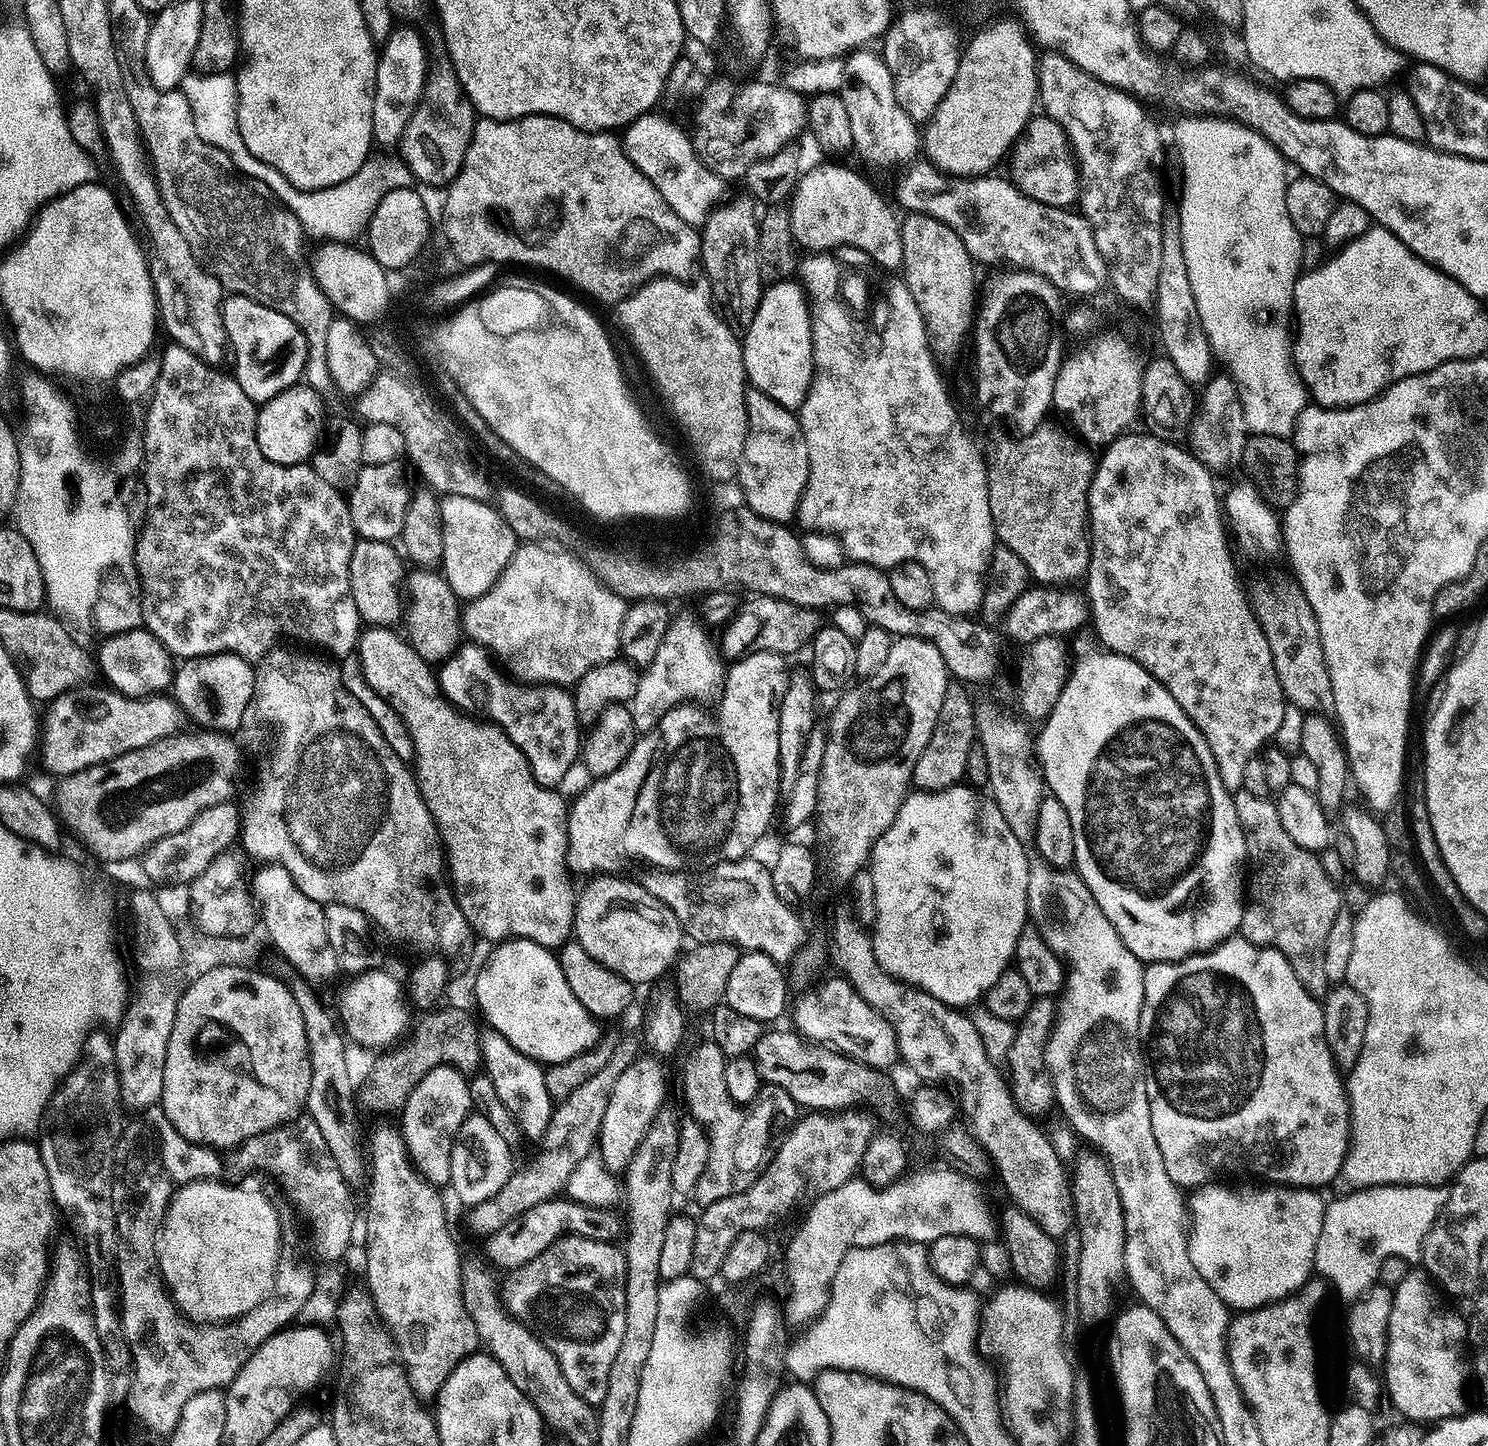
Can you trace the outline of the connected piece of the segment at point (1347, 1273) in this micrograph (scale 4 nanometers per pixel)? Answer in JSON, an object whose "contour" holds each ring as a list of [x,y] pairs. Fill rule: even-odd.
{"contour":[[[1383,1184],[1349,1193],[1349,1196],[1327,1201],[1322,1218],[1322,1234],[1318,1234],[1318,1246],[1314,1250],[1315,1271],[1322,1272],[1332,1282],[1344,1302],[1358,1300],[1367,1288],[1379,1281],[1380,1267],[1386,1258],[1400,1256],[1409,1262],[1421,1259],[1424,1239],[1444,1208],[1448,1188],[1434,1184]]]}

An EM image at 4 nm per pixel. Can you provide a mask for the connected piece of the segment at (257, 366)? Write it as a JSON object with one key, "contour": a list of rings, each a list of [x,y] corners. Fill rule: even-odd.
{"contour":[[[232,294],[224,301],[224,325],[230,345],[230,356],[236,359],[234,375],[238,386],[242,386],[242,390],[246,390],[246,394],[256,401],[257,405],[282,394],[282,390],[291,388],[303,377],[304,364],[308,360],[308,343],[304,331],[286,314],[270,306],[262,306],[245,296]]]}

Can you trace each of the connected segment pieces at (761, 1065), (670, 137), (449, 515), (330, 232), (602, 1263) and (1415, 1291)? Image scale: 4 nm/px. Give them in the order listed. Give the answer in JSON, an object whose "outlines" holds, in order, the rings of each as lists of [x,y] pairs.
{"outlines":[[[[765,1031],[756,1044],[754,1059],[761,1081],[786,1088],[789,1098],[801,1109],[852,1110],[864,1106],[860,1104],[869,1104],[876,1113],[892,1112],[896,1108],[896,1088],[887,1071],[862,1064],[827,1044],[805,1040],[795,1031]]],[[[650,111],[623,129],[624,152],[646,178],[654,182],[658,194],[666,198],[670,210],[674,210],[682,222],[703,226],[708,215],[725,199],[726,182],[701,162],[689,133],[684,133],[674,121],[656,115],[655,111]]],[[[444,496],[440,500],[442,514],[442,575],[450,590],[461,601],[471,602],[486,594],[498,582],[502,570],[518,547],[514,530],[502,518],[499,507],[474,498]]],[[[369,155],[369,158],[358,170],[358,174],[350,174],[350,178],[346,178],[346,182],[338,182],[338,186],[330,186],[322,190],[314,190],[307,192],[306,190],[298,190],[298,186],[294,186],[290,182],[286,182],[286,178],[277,175],[274,180],[274,195],[281,204],[285,204],[294,214],[294,218],[298,218],[298,222],[304,227],[305,233],[309,237],[317,236],[320,242],[352,242],[355,236],[367,229],[370,218],[374,214],[374,210],[378,206],[378,202],[382,202],[382,198],[386,198],[386,194],[395,188],[411,188],[414,184],[414,177],[409,168],[400,159],[399,155],[392,156],[376,156]]],[[[575,1234],[561,1236],[546,1250],[542,1250],[542,1254],[538,1254],[538,1258],[526,1262],[521,1268],[511,1269],[505,1276],[508,1277],[502,1280],[502,1303],[506,1311],[515,1320],[528,1325],[538,1333],[540,1341],[550,1349],[554,1358],[558,1358],[558,1366],[562,1366],[562,1374],[566,1374],[566,1382],[570,1382],[570,1390],[574,1390],[574,1394],[578,1394],[578,1398],[582,1398],[588,1404],[599,1406],[602,1398],[606,1398],[606,1386],[610,1382],[610,1366],[614,1366],[614,1358],[618,1355],[618,1346],[622,1343],[622,1334],[626,1331],[626,1262],[623,1251],[615,1243],[607,1240],[582,1238]]],[[[1410,1270],[1402,1282],[1395,1285],[1383,1367],[1388,1368],[1387,1399],[1392,1399],[1405,1421],[1449,1420],[1469,1407],[1464,1397],[1464,1348],[1466,1352],[1468,1328],[1459,1311],[1448,1308],[1447,1303],[1441,1289],[1423,1270]]]]}

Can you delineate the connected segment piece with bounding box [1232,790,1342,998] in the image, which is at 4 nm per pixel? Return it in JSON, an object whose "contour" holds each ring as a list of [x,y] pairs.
{"contour":[[[1243,790],[1232,797],[1238,822],[1244,831],[1250,875],[1246,880],[1246,904],[1239,935],[1258,948],[1278,950],[1290,962],[1298,982],[1310,995],[1324,998],[1330,985],[1326,978],[1326,938],[1334,918],[1342,911],[1342,892],[1331,880],[1319,855],[1294,842],[1278,818],[1275,803],[1268,796]]]}

